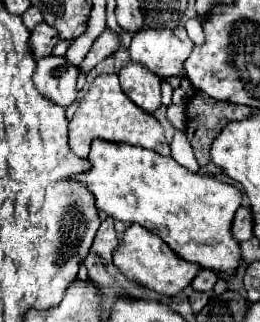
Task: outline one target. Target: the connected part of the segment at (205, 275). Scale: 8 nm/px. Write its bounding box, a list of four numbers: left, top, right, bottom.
[191,269,217,293]

